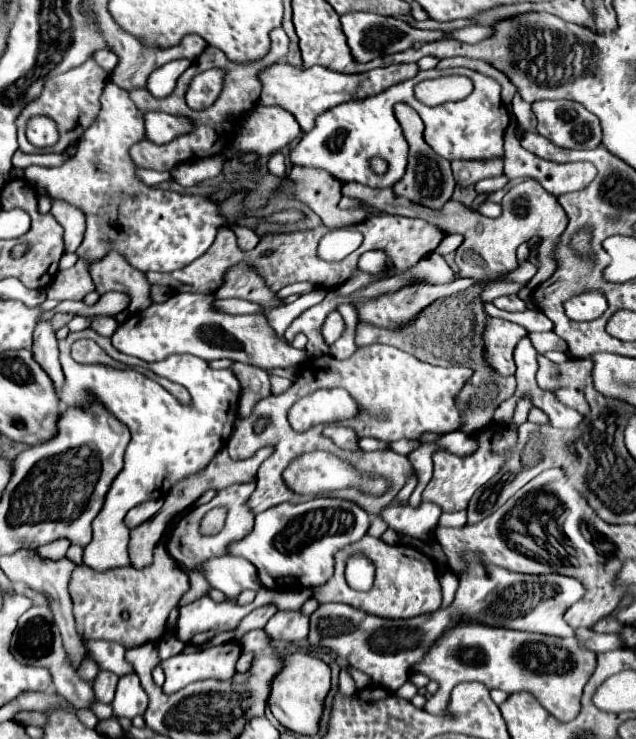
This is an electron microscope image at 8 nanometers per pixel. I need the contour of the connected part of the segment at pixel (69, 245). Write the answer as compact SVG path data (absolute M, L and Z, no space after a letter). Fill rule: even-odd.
M52 199L50 213L58 219L58 223L64 227L64 245L66 251L76 251L82 243L84 235L84 213L65 201Z

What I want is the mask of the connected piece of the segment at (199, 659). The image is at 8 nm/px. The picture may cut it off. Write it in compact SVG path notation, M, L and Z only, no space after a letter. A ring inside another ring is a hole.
M222 643L192 655L174 655L162 661L166 683L164 693L176 693L196 679L232 679L236 675L236 661L242 653L240 643Z

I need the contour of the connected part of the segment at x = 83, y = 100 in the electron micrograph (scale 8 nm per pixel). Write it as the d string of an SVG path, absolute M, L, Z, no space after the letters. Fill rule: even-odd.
M88 59L86 63L82 63L80 67L68 71L68 73L62 73L62 75L56 75L56 77L48 79L46 85L44 85L44 89L42 89L42 95L36 101L28 103L26 109L20 113L20 117L16 121L20 151L24 151L24 153L42 153L44 151L40 147L30 145L30 141L26 139L26 123L34 115L50 117L58 125L60 139L58 139L58 143L54 147L46 147L46 151L64 151L70 143L74 143L76 139L80 139L82 133L84 133L84 129L90 127L90 123L98 115L100 95L102 95L102 89L106 85L106 79L108 79L108 73L94 59Z

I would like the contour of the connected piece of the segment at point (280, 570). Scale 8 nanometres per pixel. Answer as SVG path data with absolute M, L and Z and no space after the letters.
M312 499L306 503L280 503L256 515L254 531L230 545L230 555L240 555L252 561L260 581L274 591L288 587L324 585L334 575L334 553L366 537L370 515L352 501L344 499Z

